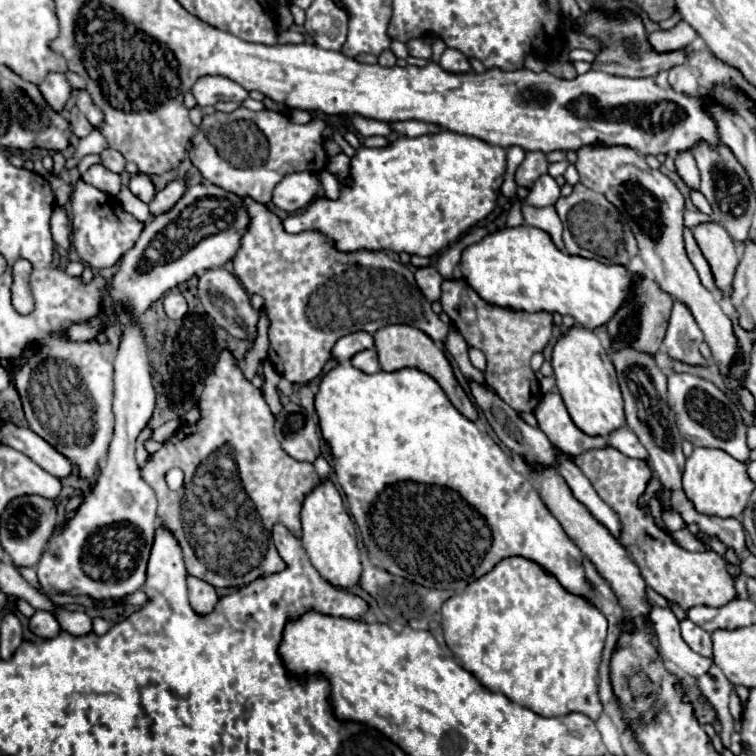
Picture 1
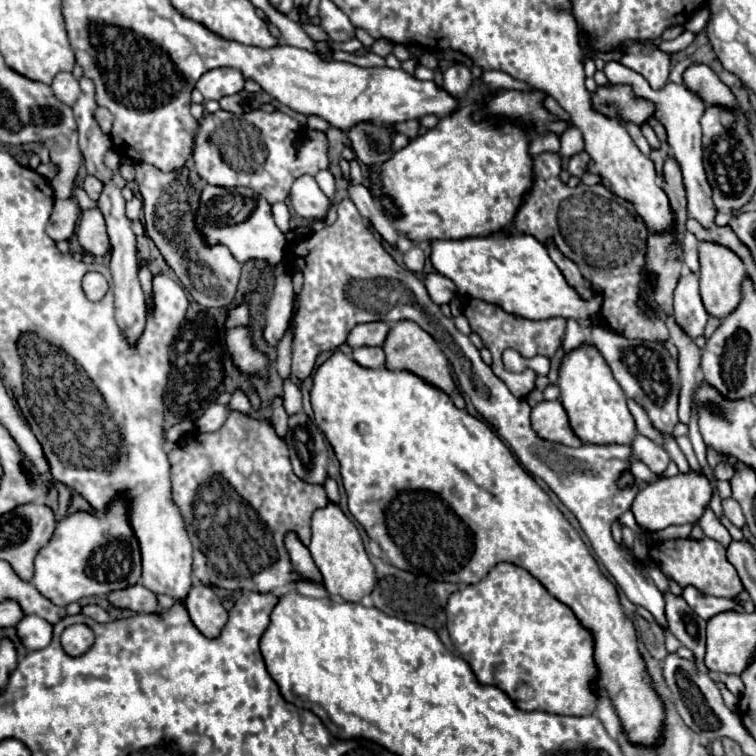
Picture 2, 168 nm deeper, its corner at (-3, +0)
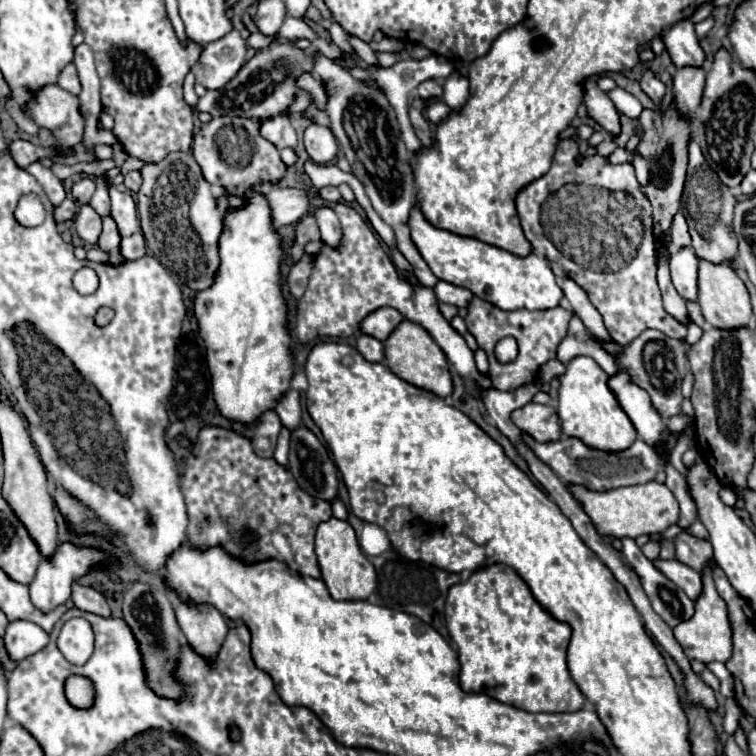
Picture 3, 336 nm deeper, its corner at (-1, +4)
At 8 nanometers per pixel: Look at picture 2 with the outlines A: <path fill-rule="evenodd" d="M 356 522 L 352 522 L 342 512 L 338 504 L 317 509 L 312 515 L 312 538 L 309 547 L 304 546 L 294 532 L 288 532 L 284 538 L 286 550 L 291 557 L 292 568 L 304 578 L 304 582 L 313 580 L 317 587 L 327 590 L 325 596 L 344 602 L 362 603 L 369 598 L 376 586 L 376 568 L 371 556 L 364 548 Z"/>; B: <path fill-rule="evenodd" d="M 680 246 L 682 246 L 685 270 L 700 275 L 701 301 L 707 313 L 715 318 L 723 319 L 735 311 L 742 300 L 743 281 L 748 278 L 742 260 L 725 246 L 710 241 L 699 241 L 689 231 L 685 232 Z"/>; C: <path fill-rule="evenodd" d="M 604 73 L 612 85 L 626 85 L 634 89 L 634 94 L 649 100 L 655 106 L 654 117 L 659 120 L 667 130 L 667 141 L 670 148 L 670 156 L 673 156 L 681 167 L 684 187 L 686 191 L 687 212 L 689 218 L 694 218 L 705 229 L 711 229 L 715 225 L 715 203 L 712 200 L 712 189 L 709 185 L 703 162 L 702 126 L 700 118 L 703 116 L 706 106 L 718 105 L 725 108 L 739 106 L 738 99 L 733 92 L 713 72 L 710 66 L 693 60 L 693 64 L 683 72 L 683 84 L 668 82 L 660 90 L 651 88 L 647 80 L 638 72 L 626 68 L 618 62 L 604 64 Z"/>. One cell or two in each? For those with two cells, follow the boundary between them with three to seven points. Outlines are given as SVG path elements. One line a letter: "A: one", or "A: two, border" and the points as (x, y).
A: two, border (308, 547), (311, 559), (320, 573), (320, 587)
B: two, border (700, 241), (697, 244), (699, 264), (697, 273)
C: two, border (683, 83), (694, 91), (706, 105)

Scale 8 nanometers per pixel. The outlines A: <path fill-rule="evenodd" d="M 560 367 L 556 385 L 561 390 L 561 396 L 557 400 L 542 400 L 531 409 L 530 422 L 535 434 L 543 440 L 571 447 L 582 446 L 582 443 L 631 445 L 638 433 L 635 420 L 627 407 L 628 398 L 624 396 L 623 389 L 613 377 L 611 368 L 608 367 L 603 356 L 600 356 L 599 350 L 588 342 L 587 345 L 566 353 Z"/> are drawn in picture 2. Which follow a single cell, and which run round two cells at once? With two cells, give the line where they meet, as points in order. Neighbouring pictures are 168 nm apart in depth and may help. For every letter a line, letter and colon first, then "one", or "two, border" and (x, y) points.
A: two, border (558, 398), (566, 413), (570, 429), (581, 443)

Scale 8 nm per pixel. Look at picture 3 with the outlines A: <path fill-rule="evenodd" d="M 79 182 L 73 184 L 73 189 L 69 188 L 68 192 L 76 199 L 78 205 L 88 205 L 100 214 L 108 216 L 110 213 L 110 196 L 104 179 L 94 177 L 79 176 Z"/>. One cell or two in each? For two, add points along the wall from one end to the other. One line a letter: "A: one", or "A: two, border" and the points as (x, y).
A: two, border (96, 178), (95, 190), (88, 204)

